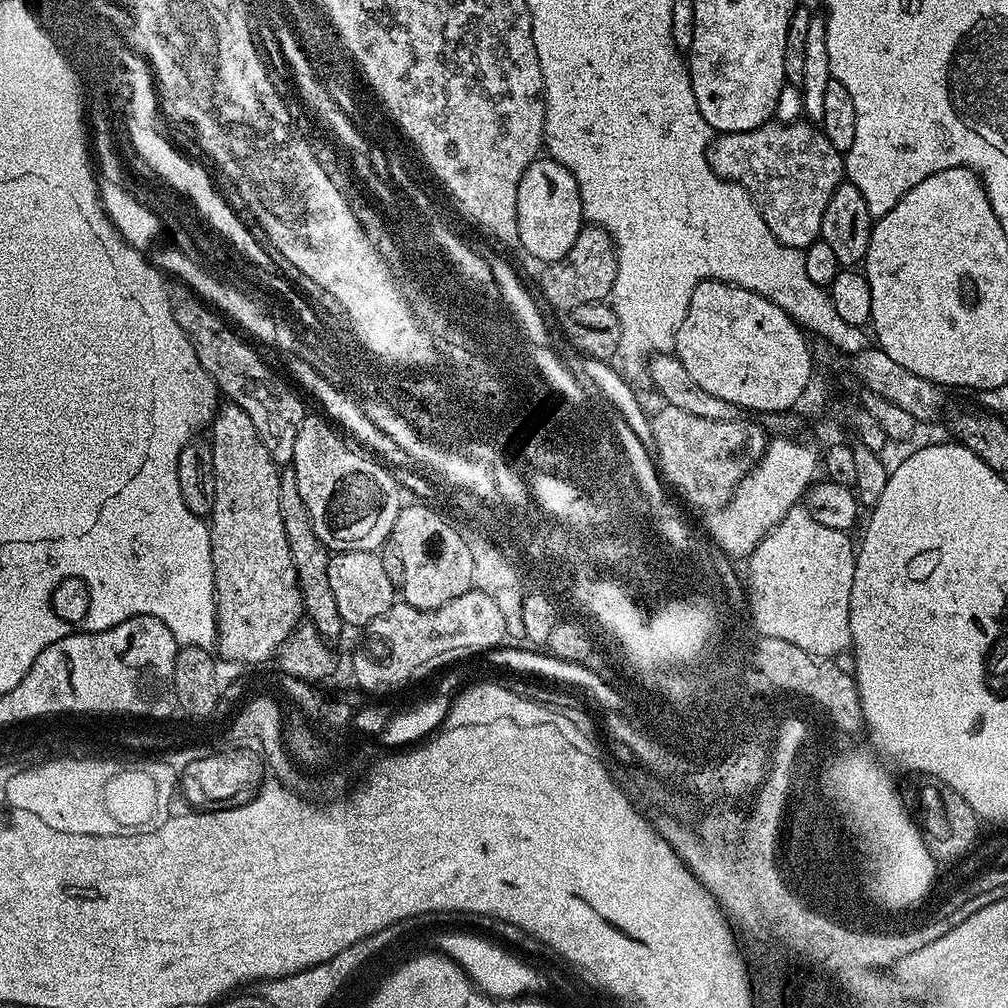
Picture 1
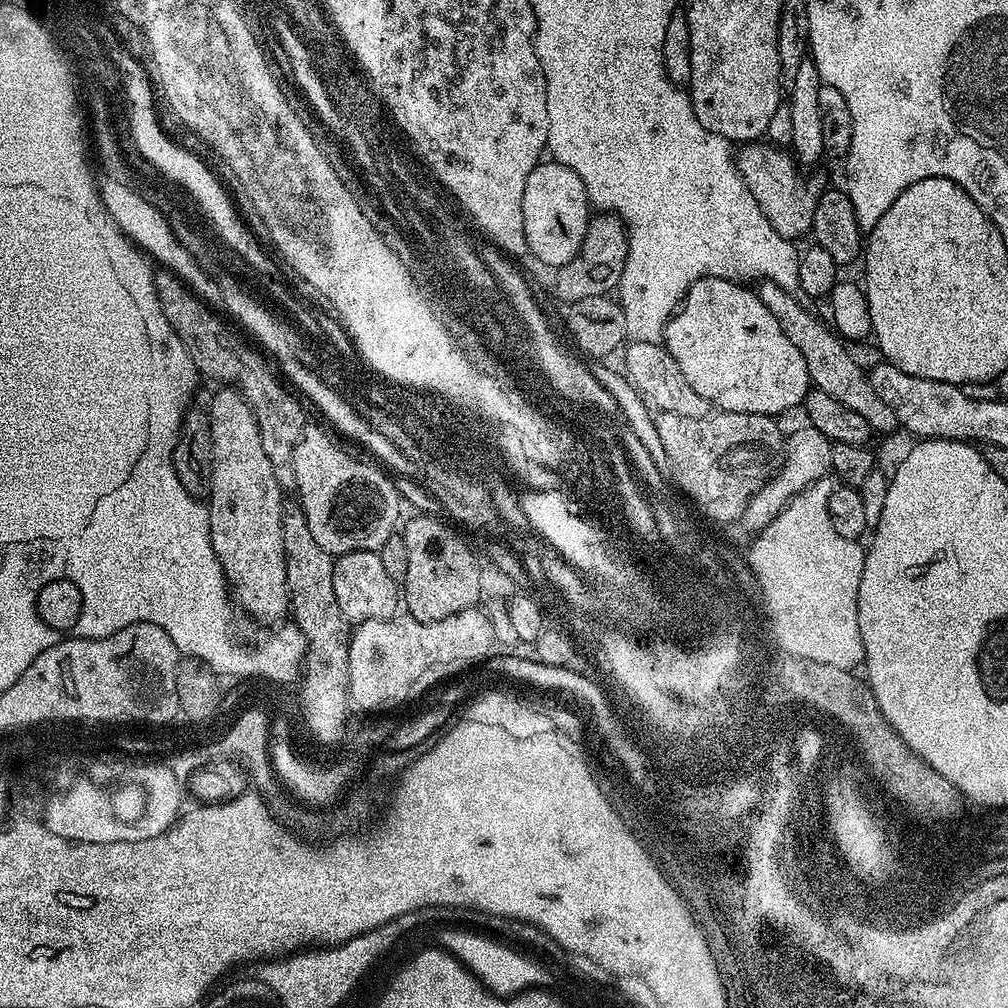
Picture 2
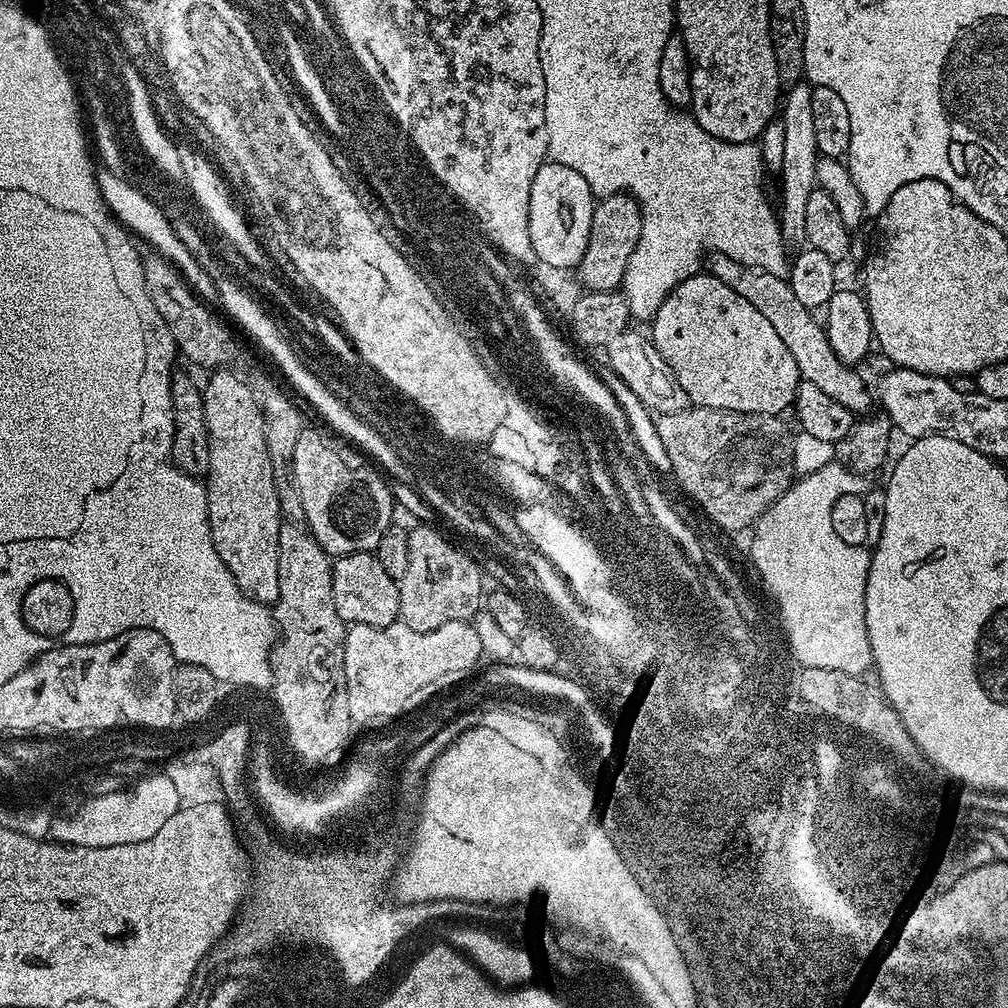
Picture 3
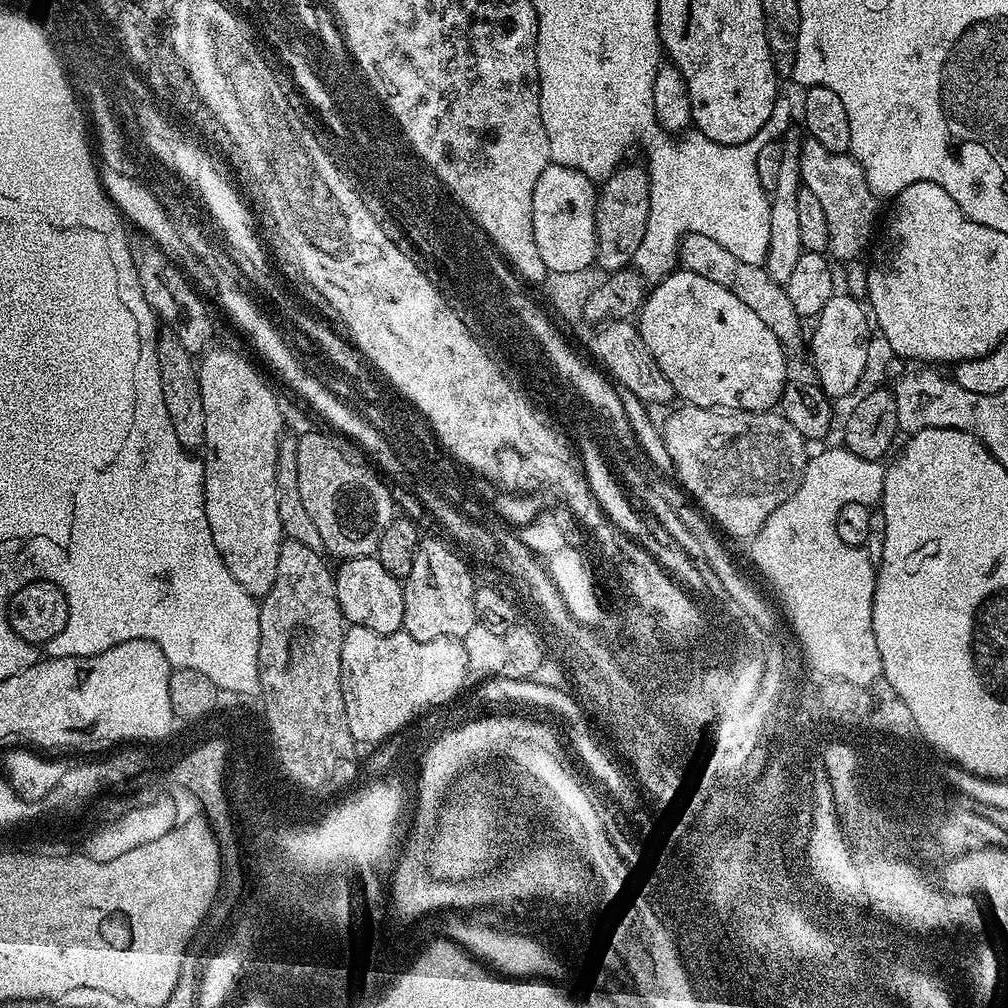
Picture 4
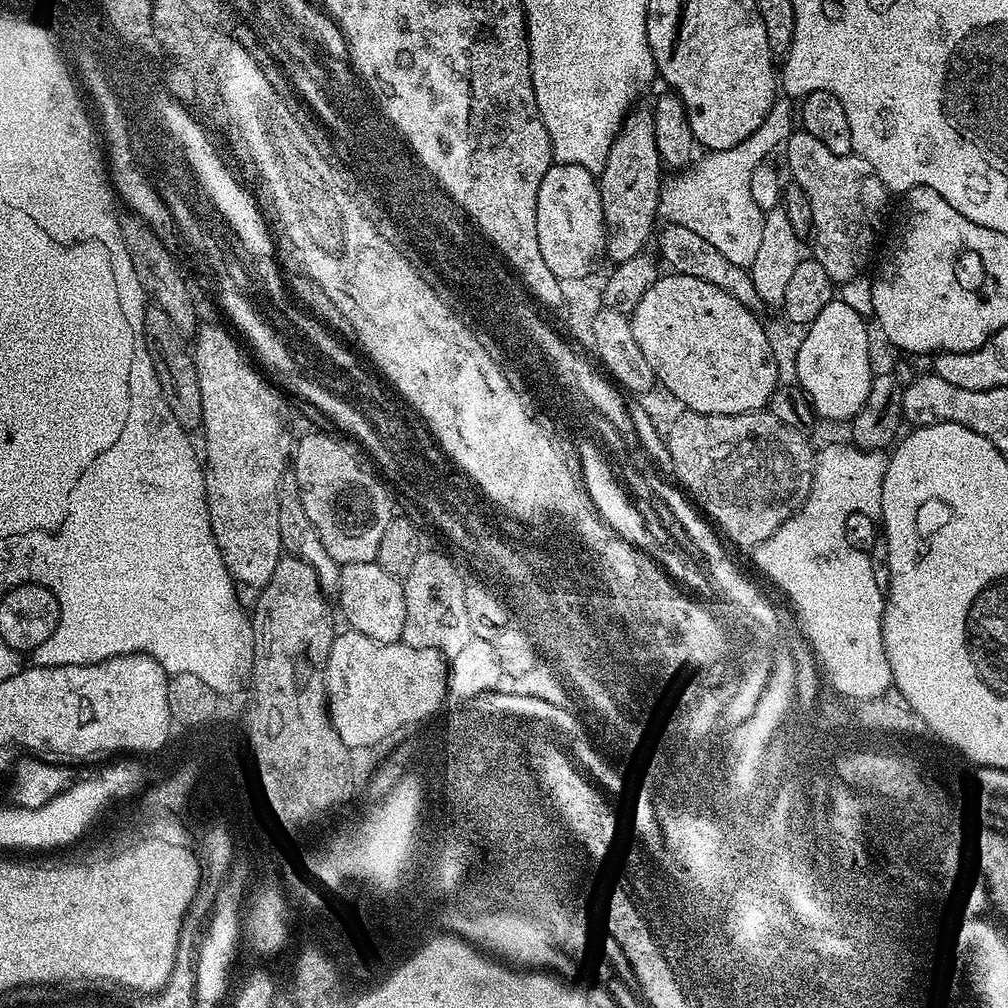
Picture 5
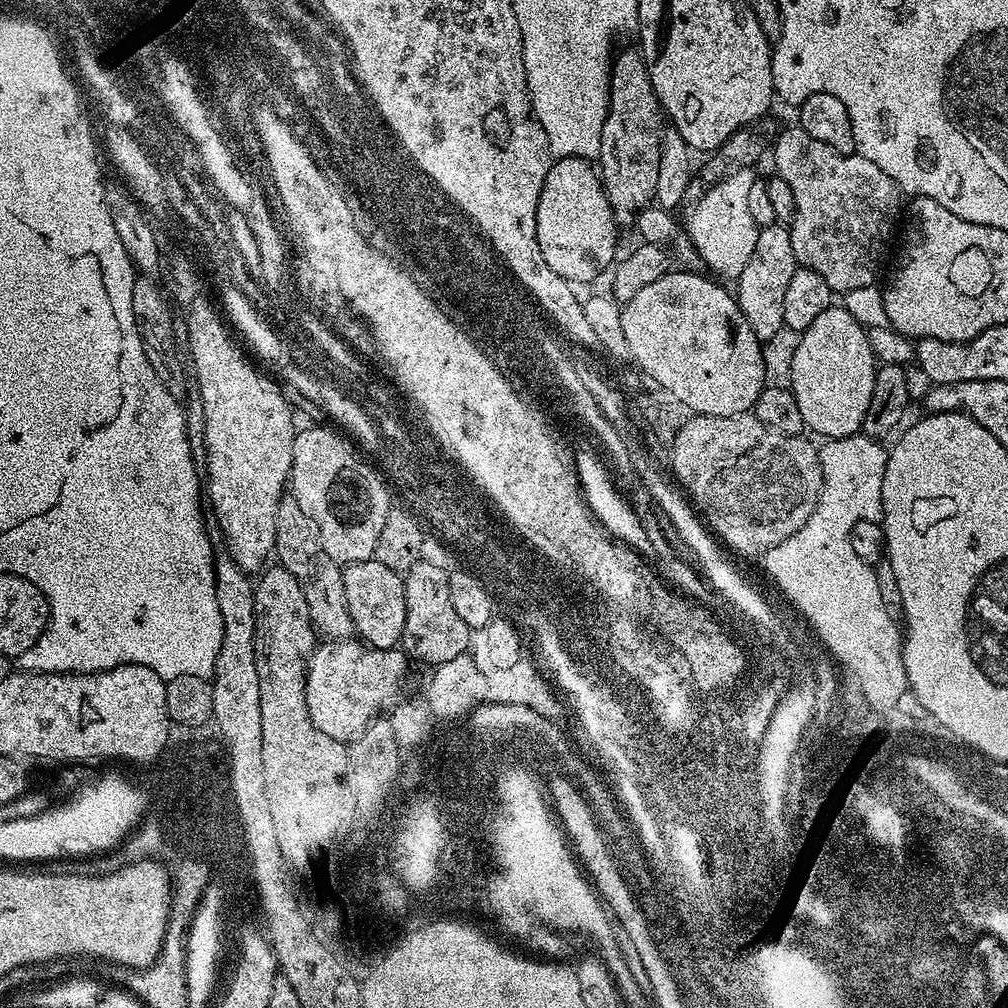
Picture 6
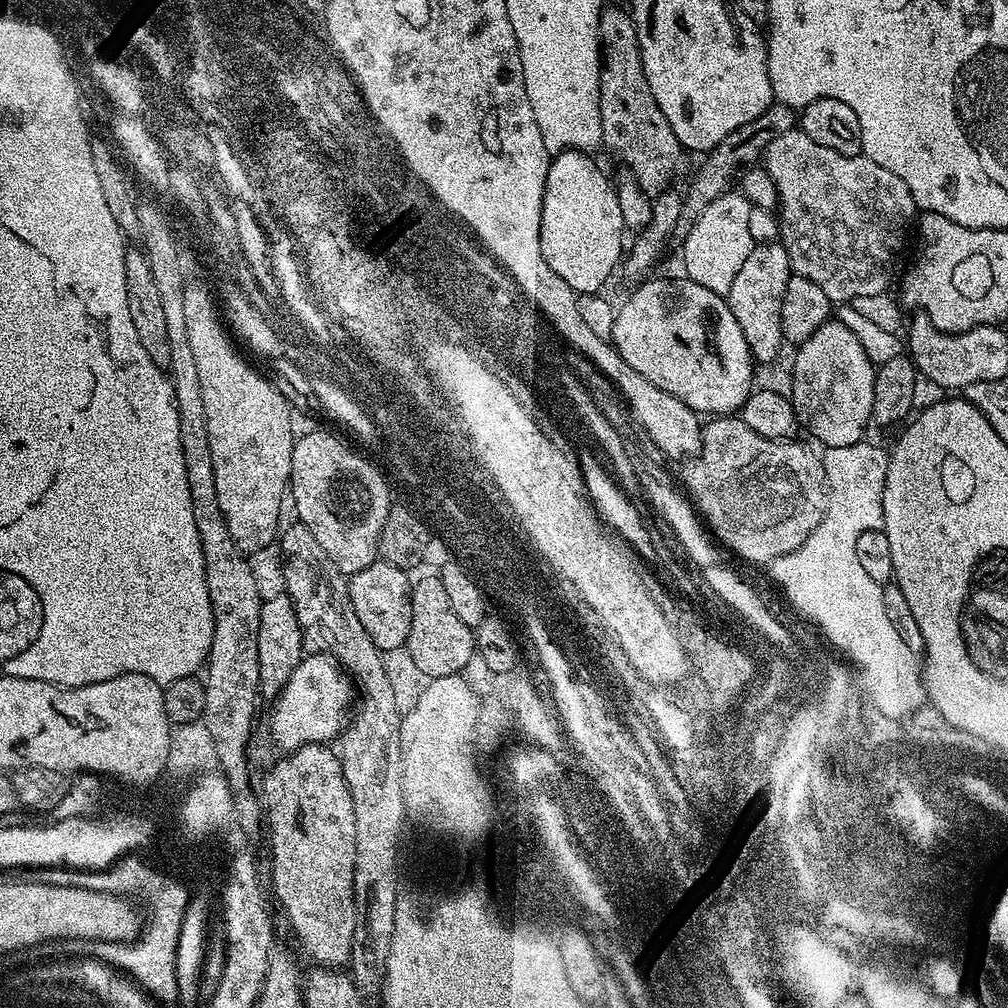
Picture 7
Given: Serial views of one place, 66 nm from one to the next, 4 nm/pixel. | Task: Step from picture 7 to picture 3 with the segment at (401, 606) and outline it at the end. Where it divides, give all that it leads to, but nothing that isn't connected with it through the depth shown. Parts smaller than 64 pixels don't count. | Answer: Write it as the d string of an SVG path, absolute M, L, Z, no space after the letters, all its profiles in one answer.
M355 552L349 556L338 556L332 561L334 582L334 607L345 622L351 626L374 626L385 628L400 620L400 585L390 578L382 562L371 552Z

